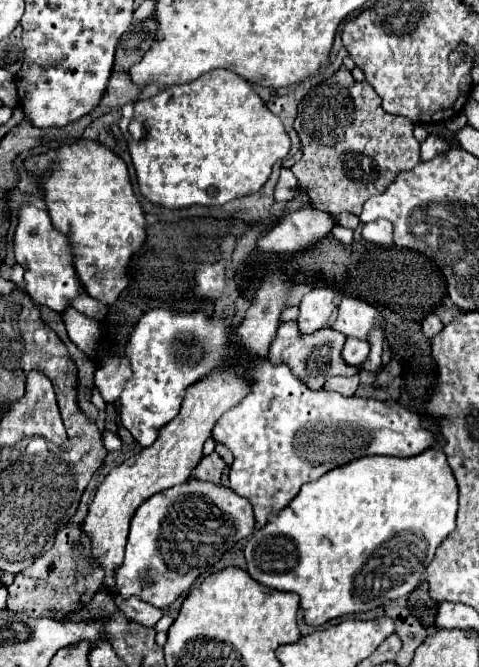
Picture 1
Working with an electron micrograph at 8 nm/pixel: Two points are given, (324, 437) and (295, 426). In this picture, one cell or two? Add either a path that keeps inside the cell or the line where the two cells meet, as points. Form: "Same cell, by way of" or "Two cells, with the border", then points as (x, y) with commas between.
Same cell, by way of (303, 428)

